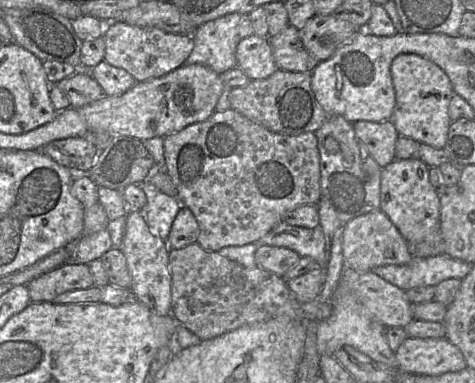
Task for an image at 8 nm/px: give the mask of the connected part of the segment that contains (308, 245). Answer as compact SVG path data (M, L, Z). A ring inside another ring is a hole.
M281 222L254 244L288 248L300 257L314 259L319 264L319 268L325 264L326 243L320 225L309 229Z

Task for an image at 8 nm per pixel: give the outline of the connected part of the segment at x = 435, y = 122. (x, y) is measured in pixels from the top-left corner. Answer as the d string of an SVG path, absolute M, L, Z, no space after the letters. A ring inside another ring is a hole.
M411 53L396 56L391 63L390 74L396 101L389 120L393 122L399 136L411 138L435 149L443 149L451 123L448 110L454 94L447 74L430 60Z

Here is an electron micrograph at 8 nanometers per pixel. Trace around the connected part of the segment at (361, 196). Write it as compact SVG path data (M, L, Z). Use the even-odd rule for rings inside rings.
M329 116L314 133L320 156L320 199L331 205L343 224L380 208L381 168L364 152L353 124L341 116ZM326 137L333 137L339 142L340 152L332 154L325 149Z

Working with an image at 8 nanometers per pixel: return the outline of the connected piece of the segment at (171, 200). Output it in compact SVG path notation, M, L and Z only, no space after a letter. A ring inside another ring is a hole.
M143 181L140 187L147 199L142 209L146 223L152 234L166 242L171 225L182 205L178 199L162 193L147 181Z

